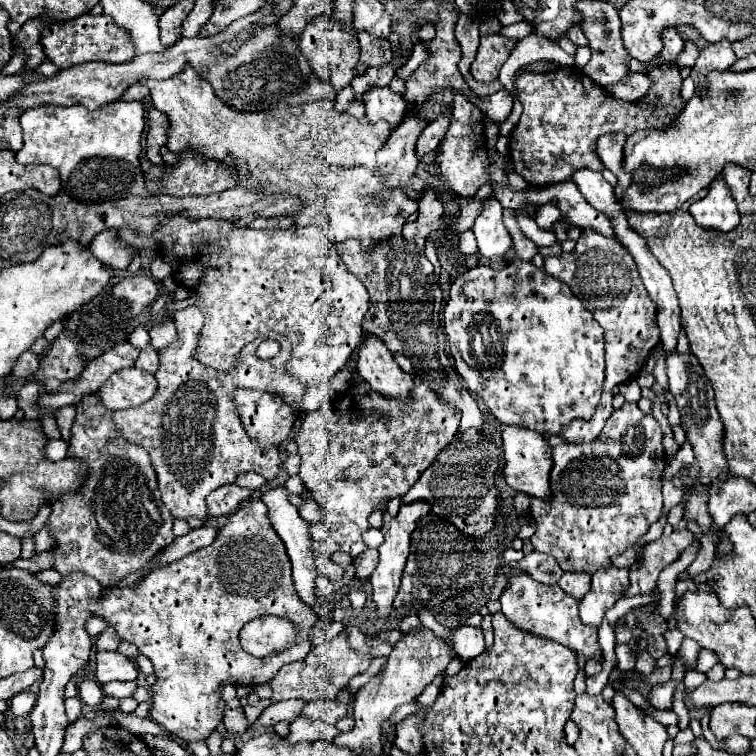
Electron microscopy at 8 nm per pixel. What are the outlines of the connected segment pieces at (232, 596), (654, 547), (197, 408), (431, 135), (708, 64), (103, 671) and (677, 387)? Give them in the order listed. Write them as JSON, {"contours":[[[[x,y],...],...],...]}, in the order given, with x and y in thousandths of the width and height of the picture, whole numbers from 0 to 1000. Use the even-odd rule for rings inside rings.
{"contours":[[[[325,667],[320,675],[310,677],[302,685],[299,696],[291,698],[286,714],[278,722],[243,735],[238,743],[204,751],[180,778],[140,778],[135,780],[135,791],[130,796],[119,796],[122,812],[135,815],[156,836],[159,844],[180,852],[185,865],[190,865],[204,878],[206,902],[198,910],[198,947],[220,968],[246,981],[272,979],[275,971],[294,955],[296,929],[288,918],[288,910],[294,905],[339,907],[347,902],[357,902],[376,878],[402,873],[402,868],[407,868],[407,862],[413,860],[410,833],[415,831],[421,817],[410,802],[394,794],[392,780],[386,778],[384,741],[373,714],[357,693],[352,675],[352,667]],[[354,812],[386,820],[394,833],[394,849],[388,857],[341,873],[317,857],[315,836],[331,820]]],[[[913,701],[889,704],[886,709],[873,709],[870,714],[860,717],[852,725],[852,735],[839,746],[839,751],[833,751],[833,778],[825,783],[825,788],[860,786],[868,778],[876,751],[894,743],[913,722],[926,728],[926,717]]],[[[257,402],[228,413],[225,421],[235,434],[235,450],[209,463],[212,487],[206,492],[206,521],[183,540],[153,542],[151,558],[167,582],[188,587],[196,595],[209,630],[214,664],[228,683],[259,683],[272,690],[278,685],[272,669],[272,656],[278,651],[296,640],[307,640],[317,624],[333,623],[352,635],[362,635],[373,614],[373,593],[344,593],[320,566],[320,558],[310,545],[310,513],[325,512],[365,520],[392,545],[397,545],[405,511],[381,495],[378,481],[384,476],[386,458],[365,439],[360,439],[360,447],[373,458],[365,474],[354,479],[341,476],[341,450],[336,450],[312,471],[312,484],[307,492],[288,492],[286,487],[275,487],[259,476],[259,455],[267,434],[265,407]]],[[[585,138],[590,146],[585,151],[577,153],[577,159],[571,159],[556,177],[553,188],[550,188],[550,204],[558,212],[566,201],[574,201],[579,196],[579,190],[585,188],[585,183],[590,180],[593,169],[595,169],[595,159],[598,159],[598,140]]],[[[952,53],[947,58],[937,58],[931,66],[926,66],[926,74],[915,90],[913,103],[921,108],[921,124],[934,127],[934,101],[942,93],[963,93],[968,82],[974,79],[968,61],[963,53]]],[[[130,862],[127,865],[127,899],[132,905],[143,905],[151,899],[167,902],[180,899],[183,884],[172,876],[172,870],[159,862]]],[[[894,466],[881,471],[881,495],[886,503],[886,519],[894,526],[894,537],[902,548],[902,566],[907,571],[910,585],[915,587],[918,603],[926,614],[926,630],[931,640],[950,638],[950,630],[963,619],[960,606],[955,601],[955,558],[944,534],[944,516],[939,503],[934,500],[921,471],[899,471]]]]}

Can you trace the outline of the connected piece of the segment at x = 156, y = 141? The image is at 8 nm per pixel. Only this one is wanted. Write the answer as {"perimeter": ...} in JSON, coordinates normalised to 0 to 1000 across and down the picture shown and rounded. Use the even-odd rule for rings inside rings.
{"perimeter":[[[206,143],[196,146],[196,177],[193,177],[193,201],[196,212],[206,220],[214,217],[212,212],[212,196],[222,188],[222,156],[217,148],[209,148]]]}

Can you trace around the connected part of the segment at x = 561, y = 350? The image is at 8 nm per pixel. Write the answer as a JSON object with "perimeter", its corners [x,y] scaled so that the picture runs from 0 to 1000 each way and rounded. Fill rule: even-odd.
{"perimeter":[[[680,344],[661,357],[632,349],[608,362],[595,378],[587,439],[603,492],[661,558],[693,563],[712,574],[738,574],[741,563],[759,553],[783,553],[799,505],[799,437],[746,373],[725,365],[704,347]]]}

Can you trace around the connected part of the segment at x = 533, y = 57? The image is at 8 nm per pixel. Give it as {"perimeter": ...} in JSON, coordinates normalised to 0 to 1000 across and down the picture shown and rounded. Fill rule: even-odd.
{"perimeter":[[[701,45],[690,53],[685,53],[683,63],[677,63],[672,79],[667,82],[667,87],[661,90],[661,101],[659,106],[664,108],[664,114],[680,124],[680,95],[696,85],[704,82],[714,82],[714,79],[725,79],[725,82],[735,82],[741,87],[759,87],[759,77],[751,74],[735,56],[720,50],[720,48],[709,48]]]}

